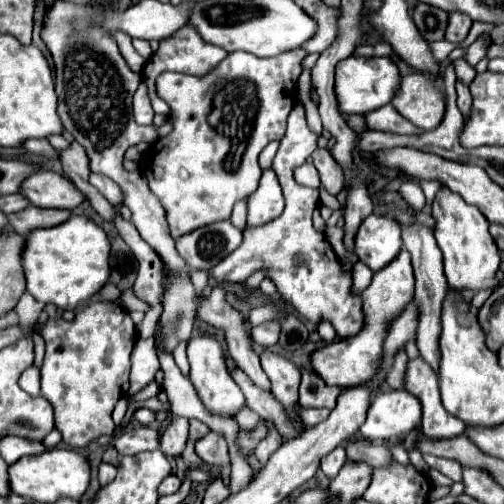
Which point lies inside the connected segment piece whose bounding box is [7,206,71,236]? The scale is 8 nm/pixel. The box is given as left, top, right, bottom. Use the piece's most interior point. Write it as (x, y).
(30, 218)

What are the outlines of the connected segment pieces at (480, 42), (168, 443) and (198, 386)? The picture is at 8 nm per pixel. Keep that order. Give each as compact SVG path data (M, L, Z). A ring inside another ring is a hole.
M485 36L477 38L477 40L467 48L467 52L465 52L465 60L467 60L467 64L469 64L469 66L475 66L481 58L485 58L489 44L491 44L491 42L487 42Z
M169 416L167 428L163 430L161 436L161 450L165 452L165 456L181 456L187 442L187 430L189 430L187 420L179 416Z
M195 336L189 344L187 344L187 358L189 360L189 380L193 382L199 400L203 402L203 406L207 408L207 412L221 416L221 418L235 418L241 408L245 406L245 396L241 394L239 386L233 382L227 366L225 366L225 358L223 358L223 350L221 344L211 338L211 336Z

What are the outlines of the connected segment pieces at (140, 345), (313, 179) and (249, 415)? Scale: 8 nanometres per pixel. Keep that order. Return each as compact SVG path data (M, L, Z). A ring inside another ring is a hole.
M145 338L137 340L131 352L131 388L129 394L135 394L145 384L149 384L155 378L155 372L159 370L159 360L155 354L155 340Z
M303 164L303 166L295 168L295 180L301 186L309 186L309 188L319 188L321 186L319 174L317 174L317 170L315 170L313 164Z
M245 408L235 420L239 422L239 428L245 430L245 432L253 432L257 428L257 424L259 424L259 416L249 408Z

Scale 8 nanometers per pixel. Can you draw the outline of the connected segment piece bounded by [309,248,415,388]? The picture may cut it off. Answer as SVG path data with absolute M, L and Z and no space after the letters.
M401 248L401 252L381 270L375 272L373 282L363 290L363 312L365 312L365 328L361 334L353 338L345 338L333 344L327 344L315 352L311 352L309 362L313 372L329 386L339 386L339 388L349 388L349 386L359 386L365 382L365 378L373 378L373 362L381 358L381 342L385 336L385 326L389 324L389 318L397 316L405 304L411 302L413 298L413 266L409 252Z

